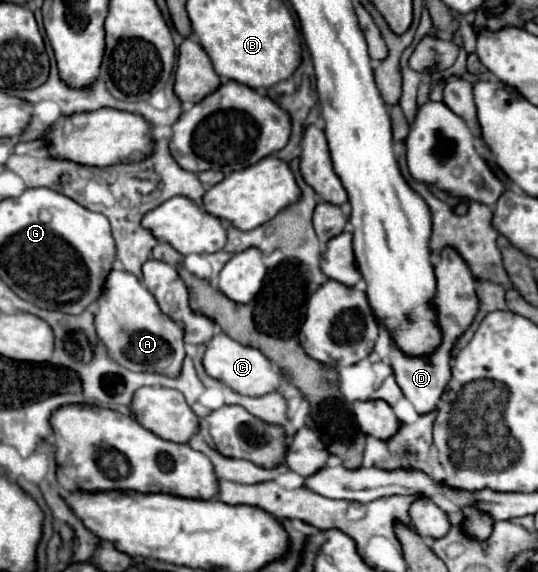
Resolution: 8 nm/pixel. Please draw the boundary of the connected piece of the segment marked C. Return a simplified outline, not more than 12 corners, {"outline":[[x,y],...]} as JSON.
{"outline":[[223,332],[207,344],[209,376],[245,396],[275,392],[283,376],[259,348]]}

